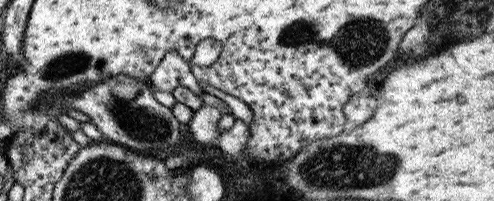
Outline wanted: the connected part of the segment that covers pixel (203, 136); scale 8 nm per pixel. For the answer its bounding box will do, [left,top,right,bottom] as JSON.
[187,104,222,144]

